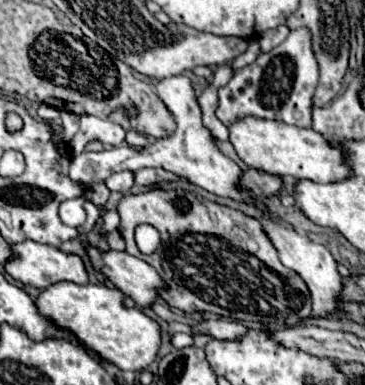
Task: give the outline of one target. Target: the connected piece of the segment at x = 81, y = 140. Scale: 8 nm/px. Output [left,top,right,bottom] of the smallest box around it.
[71,115,125,156]

